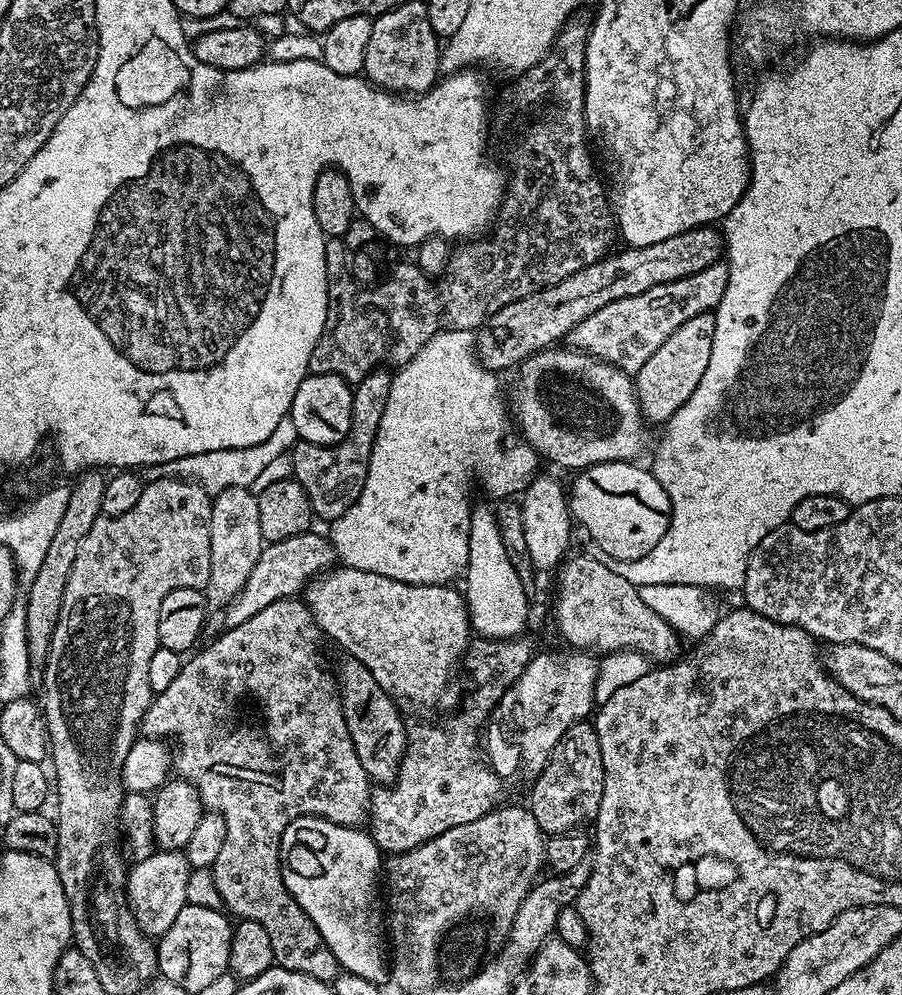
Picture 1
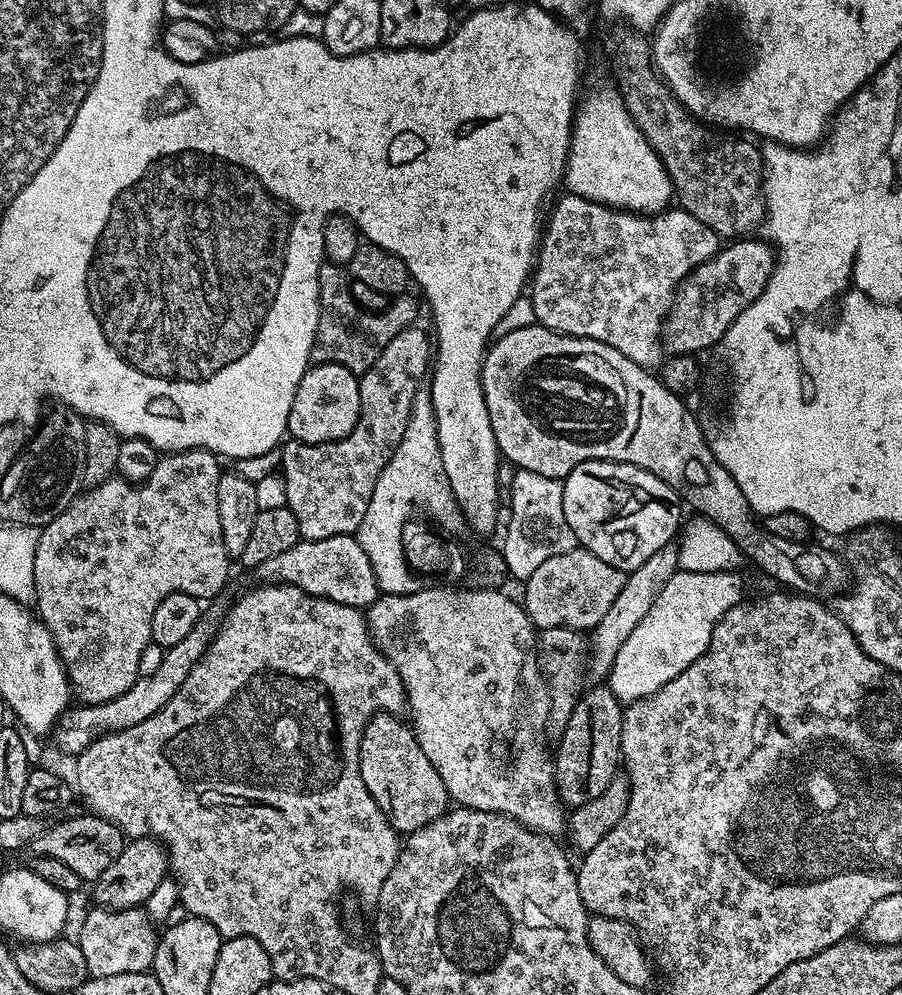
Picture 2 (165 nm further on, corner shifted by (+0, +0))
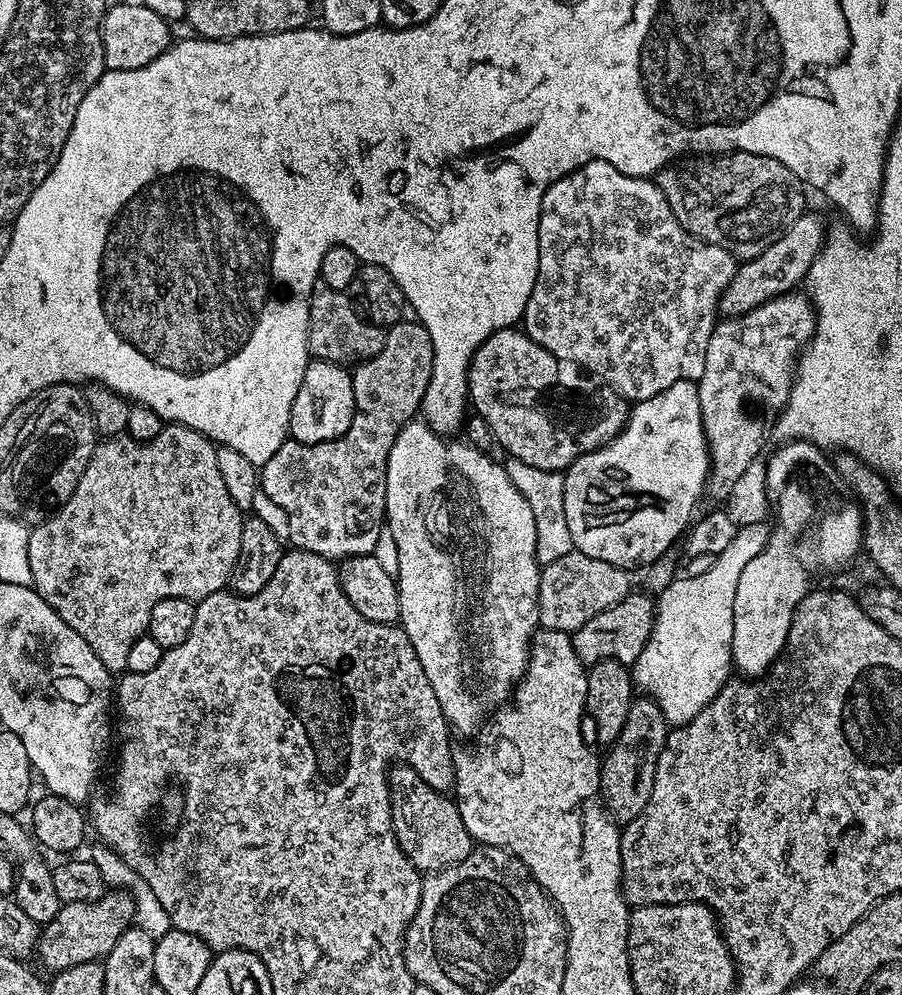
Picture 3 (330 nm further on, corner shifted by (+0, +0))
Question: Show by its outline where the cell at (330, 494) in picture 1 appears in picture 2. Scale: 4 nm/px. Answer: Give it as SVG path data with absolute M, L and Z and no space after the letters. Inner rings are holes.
M420 326L404 328L359 377L360 413L348 436L325 444L289 439L279 449L278 472L286 482L286 506L294 518L298 518L298 530L303 539L356 533L366 514L366 506L370 506L378 474L386 470L390 458L394 458L394 450L398 450L398 442L402 442L402 434L406 434L414 398L422 388L420 379L429 375L433 356L429 333L427 336Z

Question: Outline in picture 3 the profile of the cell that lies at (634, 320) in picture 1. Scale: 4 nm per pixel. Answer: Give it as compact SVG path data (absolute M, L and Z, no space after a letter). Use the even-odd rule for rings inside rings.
M811 212L799 216L794 226L790 226L790 230L786 230L786 234L778 238L778 242L774 242L766 250L762 250L762 254L750 257L737 267L730 286L726 286L720 299L719 315L724 318L741 316L778 295L793 291L797 287L796 283L801 283L807 277L814 258L824 246L827 233L828 225L826 226L822 217Z

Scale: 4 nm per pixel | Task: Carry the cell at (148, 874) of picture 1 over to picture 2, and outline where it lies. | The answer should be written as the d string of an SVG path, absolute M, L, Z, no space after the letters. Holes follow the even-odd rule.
M92 906L80 924L78 935L89 977L149 971L154 964L157 939L157 929L143 907L113 910Z

